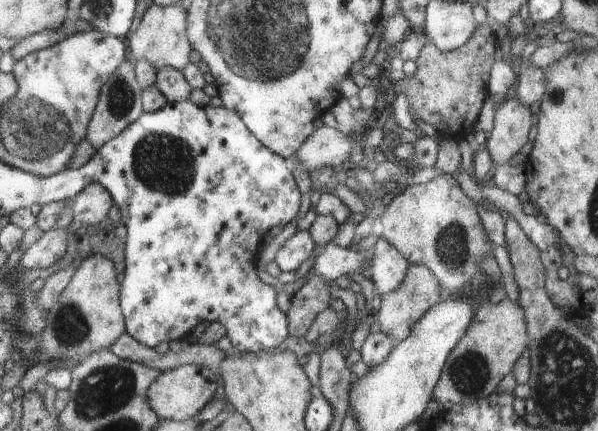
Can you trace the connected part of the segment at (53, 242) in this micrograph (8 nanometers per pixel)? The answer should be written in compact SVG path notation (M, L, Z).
M67 228L51 229L23 251L19 266L24 269L47 269L63 257L69 242Z

